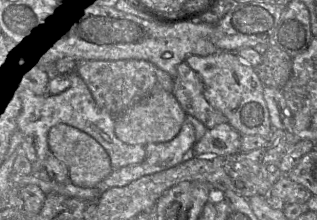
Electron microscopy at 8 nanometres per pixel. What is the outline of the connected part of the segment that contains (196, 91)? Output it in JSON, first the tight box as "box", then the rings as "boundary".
{"box":[171,62,227,129],"boundary":[[[182,62],[176,68],[171,92],[182,109],[197,118],[207,129],[227,123],[227,118],[213,108],[204,97],[204,85],[195,71]]]}

